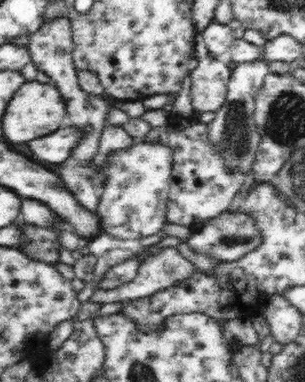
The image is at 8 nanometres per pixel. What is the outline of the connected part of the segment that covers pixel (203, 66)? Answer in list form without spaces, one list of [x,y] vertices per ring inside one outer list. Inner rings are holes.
[[[203,33],[195,36],[194,56],[198,60],[196,69],[190,72],[189,96],[195,112],[215,111],[225,102],[228,82],[232,70],[229,65],[210,54]]]

